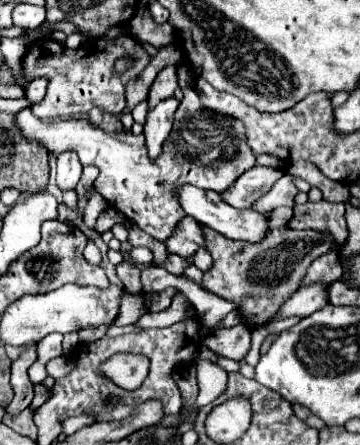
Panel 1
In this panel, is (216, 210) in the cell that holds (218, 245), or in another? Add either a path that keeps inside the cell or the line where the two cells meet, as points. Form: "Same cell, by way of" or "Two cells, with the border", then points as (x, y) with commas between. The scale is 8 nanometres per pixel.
Two cells, with the border (200, 224), (204, 224), (206, 227), (212, 228), (215, 232), (219, 232), (219, 234), (229, 237), (233, 240), (244, 240), (250, 243), (258, 243)

